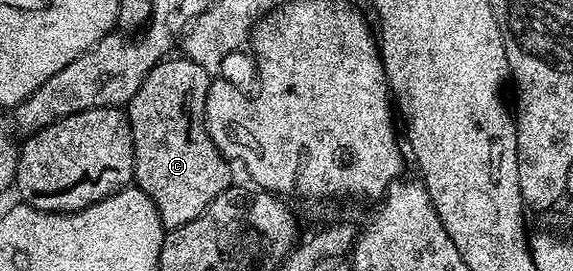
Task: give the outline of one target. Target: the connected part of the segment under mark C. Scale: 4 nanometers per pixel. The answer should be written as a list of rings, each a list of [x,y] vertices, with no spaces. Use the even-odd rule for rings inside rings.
[[[183,57],[161,59],[154,69],[142,81],[138,93],[126,104],[128,124],[132,130],[134,145],[134,169],[132,178],[158,209],[158,217],[165,229],[181,227],[194,221],[204,212],[223,191],[233,186],[233,168],[214,145],[204,120],[206,109],[206,93],[210,82],[210,72],[202,69],[202,65],[194,65],[194,61]]]

